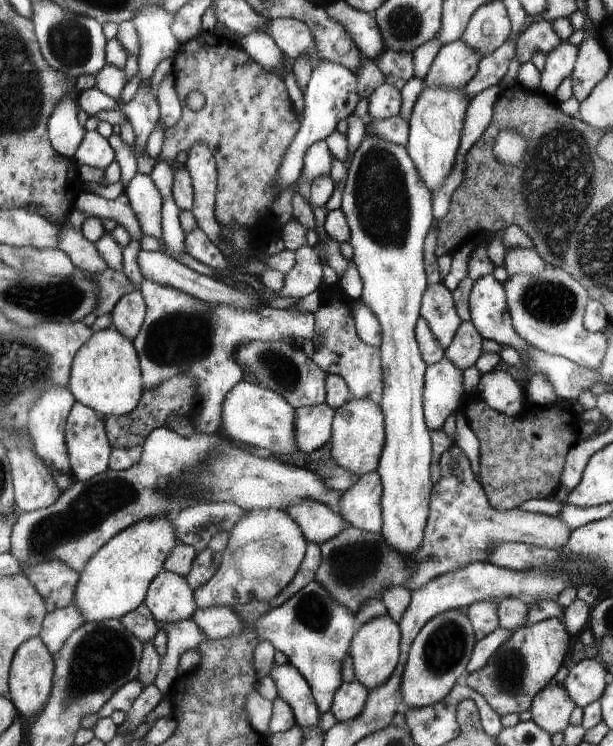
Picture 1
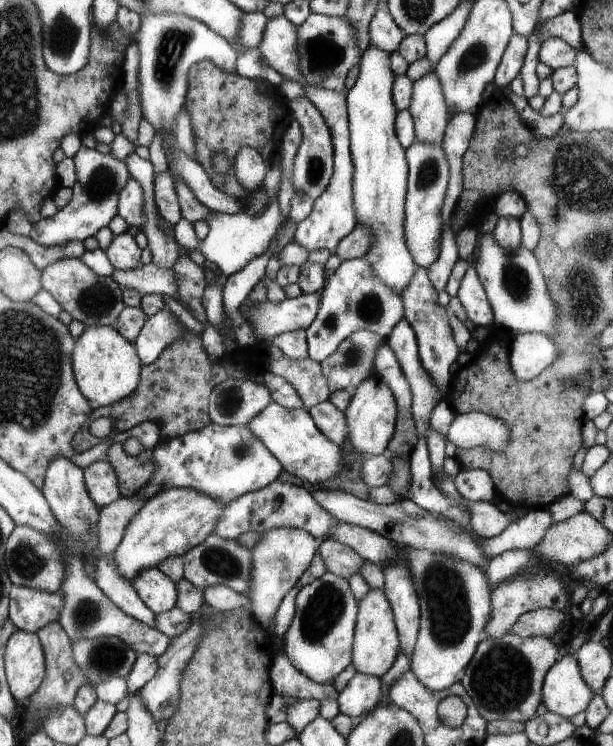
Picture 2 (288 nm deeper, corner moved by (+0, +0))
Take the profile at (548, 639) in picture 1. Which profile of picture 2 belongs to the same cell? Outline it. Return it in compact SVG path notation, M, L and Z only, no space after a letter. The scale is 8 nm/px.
M515 634L485 638L477 644L477 650L463 668L459 682L487 724L499 720L529 722L535 718L535 710L541 704L545 674L555 662L559 662L559 658L561 650L545 634L527 638L519 638Z

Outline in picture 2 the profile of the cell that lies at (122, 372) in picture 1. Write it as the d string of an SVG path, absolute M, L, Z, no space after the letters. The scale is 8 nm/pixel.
M87 326L75 342L73 360L73 372L79 384L79 392L89 400L93 408L115 406L117 402L123 402L123 398L135 394L135 390L139 388L143 374L139 352L135 344L127 342L113 326Z

